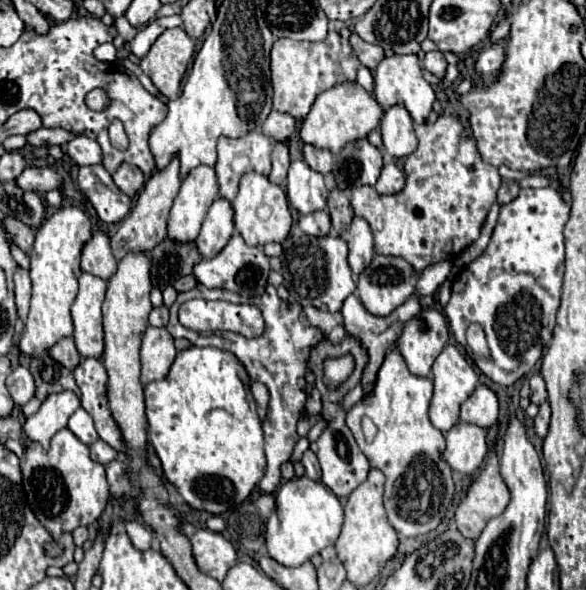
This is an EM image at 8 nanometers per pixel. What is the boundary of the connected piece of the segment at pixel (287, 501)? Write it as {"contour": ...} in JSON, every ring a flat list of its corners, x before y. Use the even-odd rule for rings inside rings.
{"contour":[[293,477,281,483,275,495,275,507,277,509,267,521,265,545,269,555,285,567,297,567,309,561,323,547,333,545,337,541,337,535,341,533,343,507,337,495,331,489,327,491,319,481,311,481,307,477]]}

